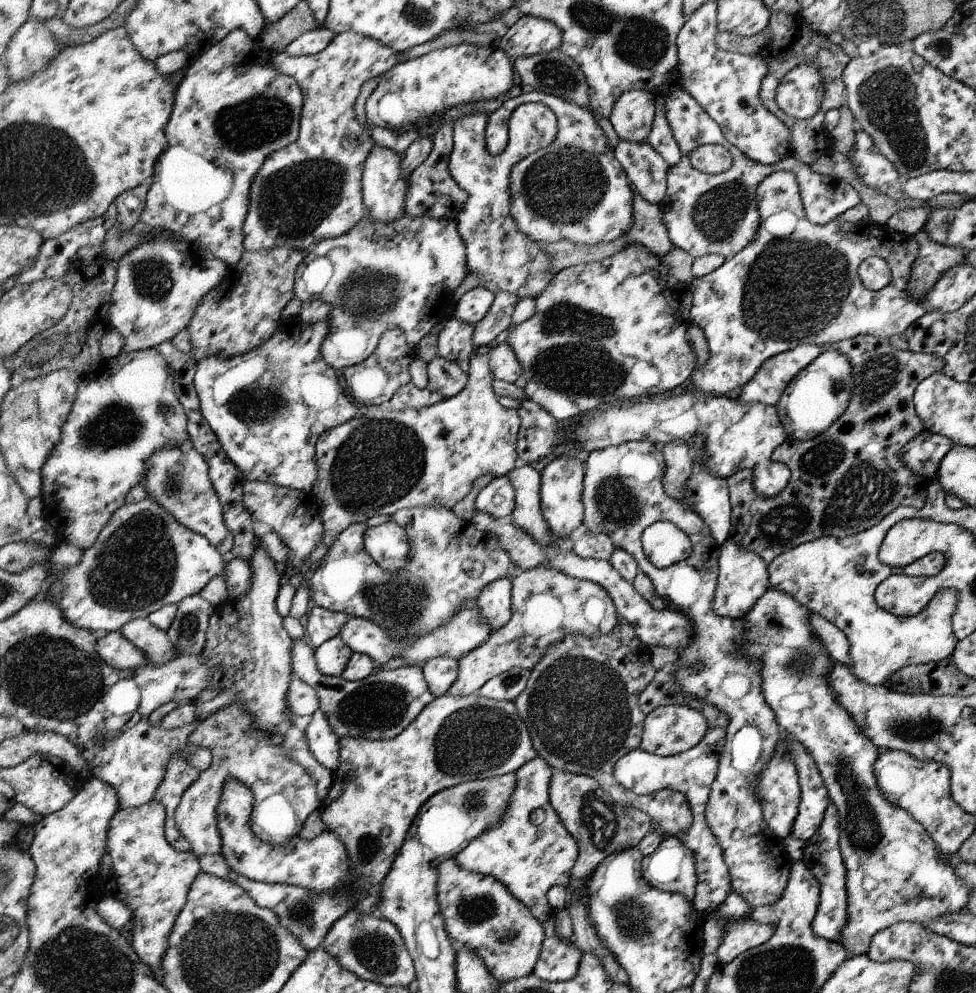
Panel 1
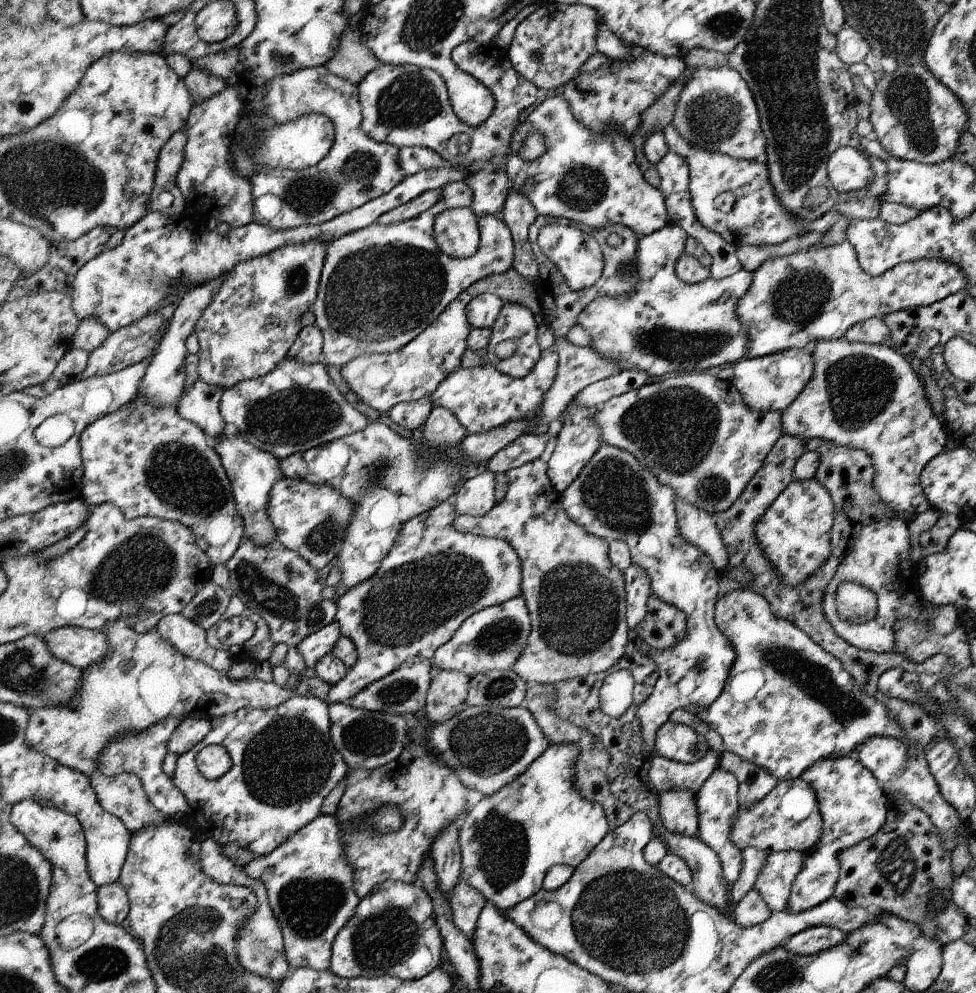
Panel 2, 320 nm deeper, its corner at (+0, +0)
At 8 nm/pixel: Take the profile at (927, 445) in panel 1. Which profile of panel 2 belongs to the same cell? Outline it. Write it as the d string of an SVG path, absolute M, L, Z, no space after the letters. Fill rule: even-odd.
M840 338L818 341L811 349L815 359L812 384L808 384L808 388L804 387L804 396L800 396L796 404L791 404L783 411L783 434L801 439L821 438L841 447L867 452L874 462L876 494L879 494L883 505L894 513L905 513L904 521L910 524L919 514L932 508L921 484L922 474L927 464L943 452L947 441L947 430L934 414L924 385L920 383L920 376L909 366L909 360L889 342L863 343ZM894 420L904 420L904 426L912 426L912 430L908 434L894 434L896 440L892 442L892 446L887 442L878 444L884 424L890 424Z

